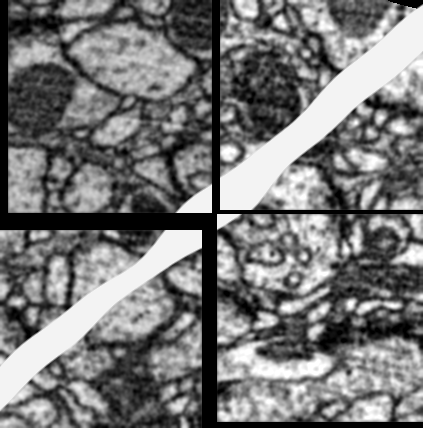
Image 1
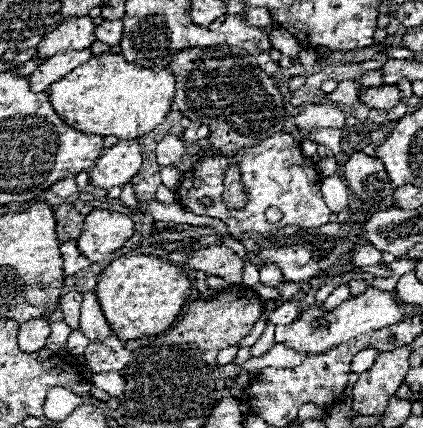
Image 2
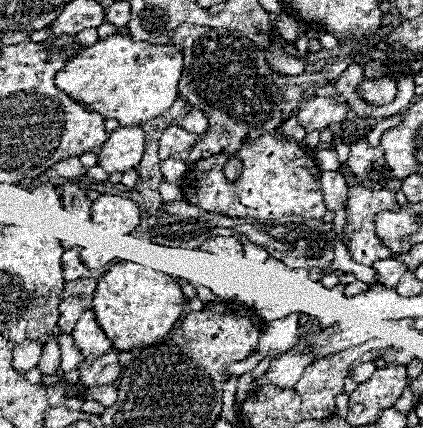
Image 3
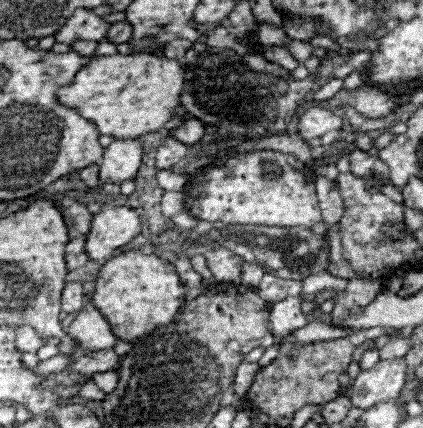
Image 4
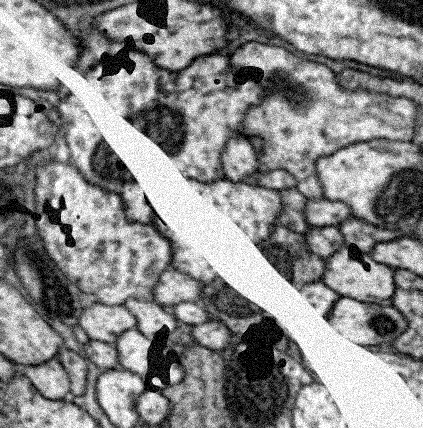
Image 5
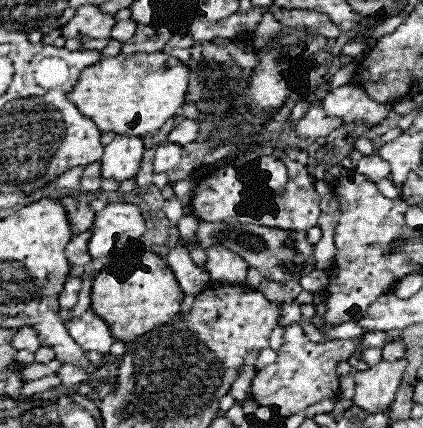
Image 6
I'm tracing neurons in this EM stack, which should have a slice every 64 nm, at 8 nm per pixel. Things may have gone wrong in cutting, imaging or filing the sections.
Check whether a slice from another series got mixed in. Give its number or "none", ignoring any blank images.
5

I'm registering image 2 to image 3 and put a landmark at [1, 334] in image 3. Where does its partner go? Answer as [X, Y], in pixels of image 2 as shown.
[4, 320]

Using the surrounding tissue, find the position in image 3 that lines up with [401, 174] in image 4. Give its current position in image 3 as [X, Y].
[403, 165]

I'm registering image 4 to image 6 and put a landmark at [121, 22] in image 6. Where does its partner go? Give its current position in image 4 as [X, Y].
[121, 22]

